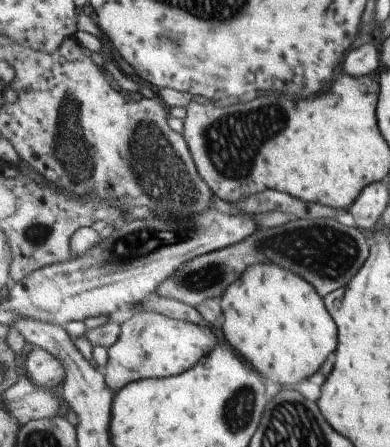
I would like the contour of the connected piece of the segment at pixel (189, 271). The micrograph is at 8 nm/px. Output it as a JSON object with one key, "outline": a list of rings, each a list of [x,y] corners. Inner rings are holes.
{"outline":[[[307,217],[291,219],[287,224],[270,229],[257,229],[243,242],[228,246],[193,261],[168,278],[157,294],[171,297],[196,307],[207,299],[222,296],[235,280],[239,280],[257,262],[277,262],[279,266],[307,278],[326,298],[333,291],[353,281],[370,257],[370,246],[359,227],[347,227],[333,218]]]}

